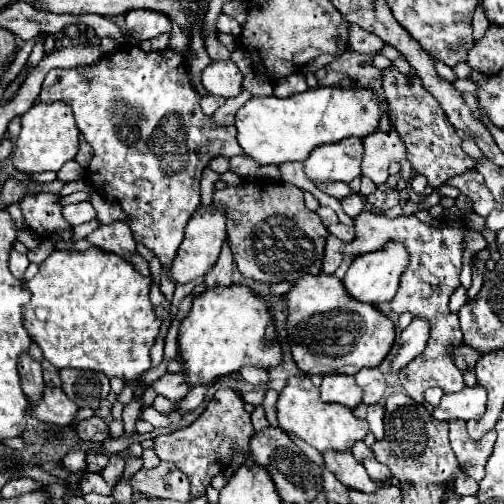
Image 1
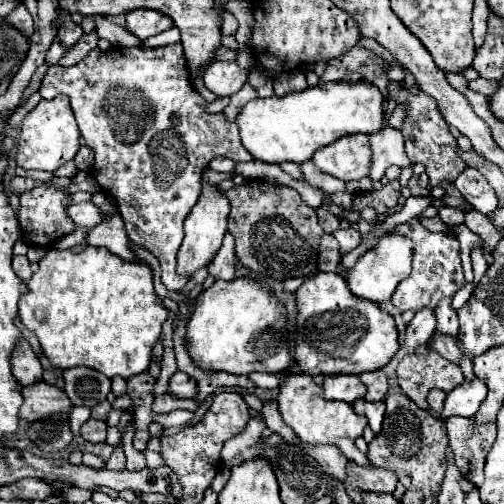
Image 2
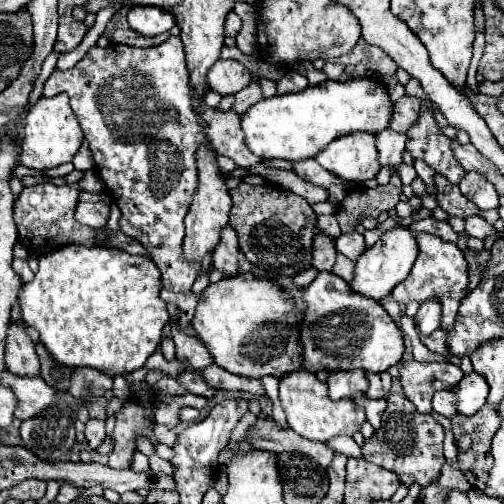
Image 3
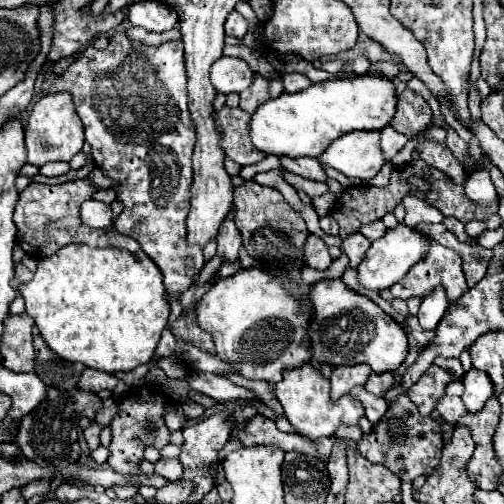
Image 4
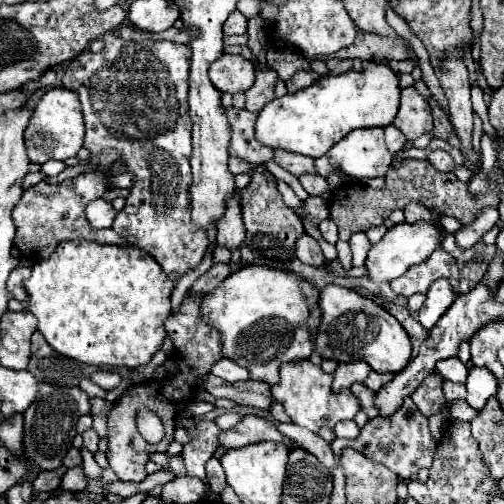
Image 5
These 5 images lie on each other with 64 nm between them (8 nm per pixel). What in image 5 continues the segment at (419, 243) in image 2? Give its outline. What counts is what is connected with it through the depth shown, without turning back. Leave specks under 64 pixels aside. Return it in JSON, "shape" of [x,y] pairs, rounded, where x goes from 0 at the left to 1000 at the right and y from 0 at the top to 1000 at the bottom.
{"shape":[[[869,488],[849,516],[841,516],[837,524],[817,528],[802,548],[786,552],[778,567],[778,575],[794,587],[817,587],[817,583],[845,583],[853,563],[869,552],[885,552],[897,567],[897,575],[909,583],[909,560],[913,560],[913,536],[905,516],[877,492]]]}

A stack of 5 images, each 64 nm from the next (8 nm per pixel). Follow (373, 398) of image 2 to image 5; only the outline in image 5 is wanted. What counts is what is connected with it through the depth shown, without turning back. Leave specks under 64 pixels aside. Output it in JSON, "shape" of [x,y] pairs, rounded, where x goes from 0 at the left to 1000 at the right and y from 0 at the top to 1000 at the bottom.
{"shape":[[[734,738],[730,754],[722,754],[722,762],[726,762],[738,778],[750,778],[766,758],[770,758],[770,750],[766,750],[762,742],[750,742],[750,738]]]}

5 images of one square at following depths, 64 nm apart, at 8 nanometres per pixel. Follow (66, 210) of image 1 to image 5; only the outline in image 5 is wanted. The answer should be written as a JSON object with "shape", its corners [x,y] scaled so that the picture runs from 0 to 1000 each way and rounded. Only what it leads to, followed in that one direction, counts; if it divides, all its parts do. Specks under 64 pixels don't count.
{"shape":[[[194,393],[171,409],[171,433],[187,452],[218,452],[226,429],[230,429],[230,417],[210,397]]]}

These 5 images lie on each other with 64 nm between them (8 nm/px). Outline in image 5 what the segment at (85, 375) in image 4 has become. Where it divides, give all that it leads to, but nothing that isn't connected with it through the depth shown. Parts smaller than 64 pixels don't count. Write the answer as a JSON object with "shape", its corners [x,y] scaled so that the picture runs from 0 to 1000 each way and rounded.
{"shape":[[[194,734],[194,738],[179,742],[175,750],[179,750],[187,762],[194,762],[198,770],[206,770],[206,774],[226,774],[226,770],[238,762],[238,754],[242,754],[230,738],[206,738],[206,734]]]}

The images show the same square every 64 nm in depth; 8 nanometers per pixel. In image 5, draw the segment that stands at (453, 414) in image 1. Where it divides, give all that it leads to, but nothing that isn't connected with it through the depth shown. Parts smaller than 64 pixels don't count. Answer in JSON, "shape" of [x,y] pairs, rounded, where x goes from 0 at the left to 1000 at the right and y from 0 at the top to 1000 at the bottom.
{"shape":[[[933,730],[929,754],[925,754],[925,774],[929,774],[925,798],[940,813],[956,813],[964,806],[964,794],[984,782],[988,758],[964,730]]]}

